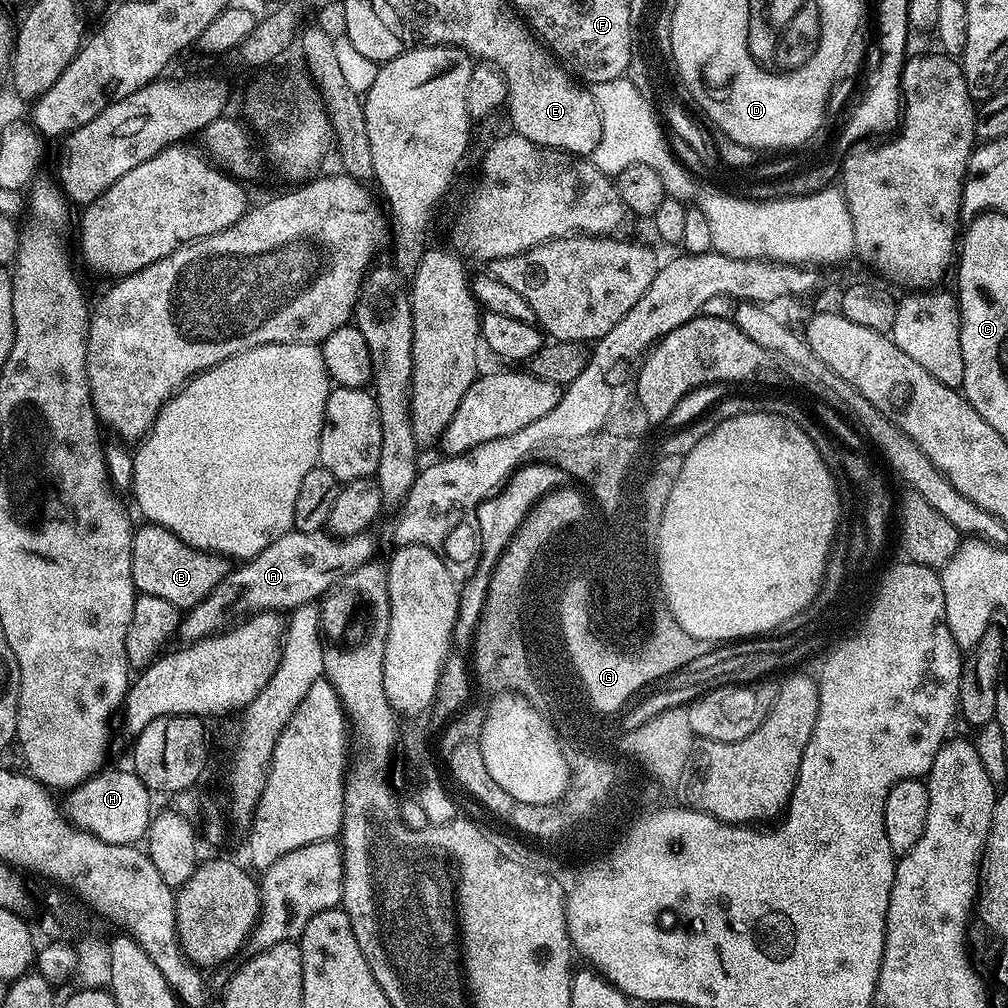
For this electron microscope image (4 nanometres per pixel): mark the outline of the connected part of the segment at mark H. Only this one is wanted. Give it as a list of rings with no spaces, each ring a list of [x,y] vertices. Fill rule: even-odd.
[[[110,768],[97,772],[71,789],[62,801],[62,812],[77,828],[97,836],[102,842],[139,845],[147,837],[154,817],[153,793],[136,777],[135,772]]]

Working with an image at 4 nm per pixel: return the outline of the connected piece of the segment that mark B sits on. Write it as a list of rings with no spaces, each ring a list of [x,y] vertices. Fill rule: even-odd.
[[[144,522],[141,525],[133,531],[130,554],[130,570],[139,595],[154,594],[154,598],[166,598],[166,602],[174,602],[176,608],[187,610],[202,602],[218,581],[228,575],[230,564],[227,559],[201,554],[157,524]]]

